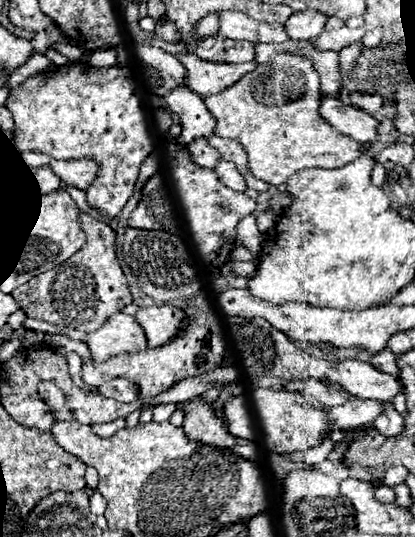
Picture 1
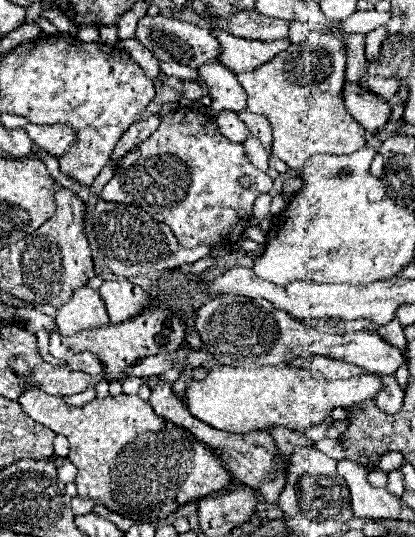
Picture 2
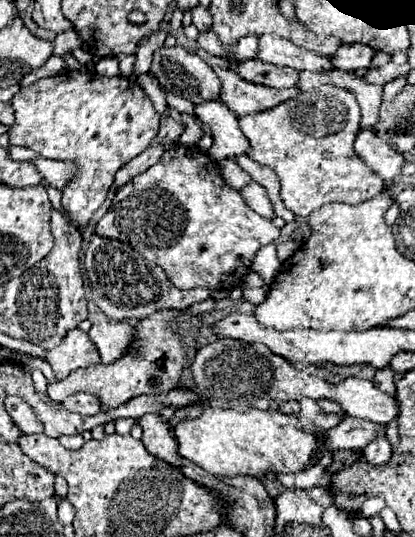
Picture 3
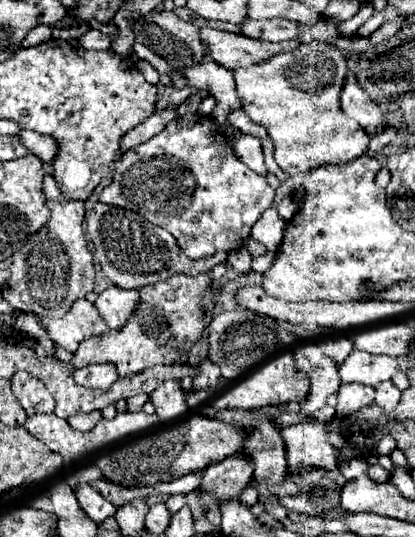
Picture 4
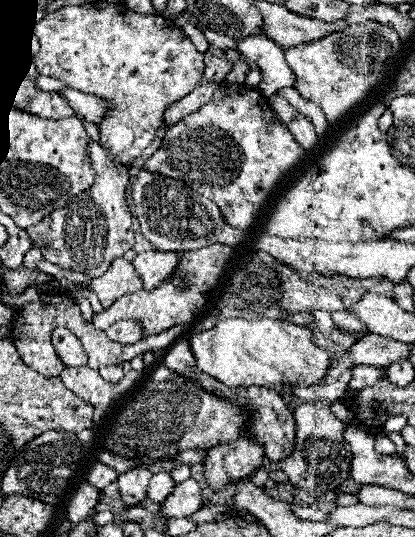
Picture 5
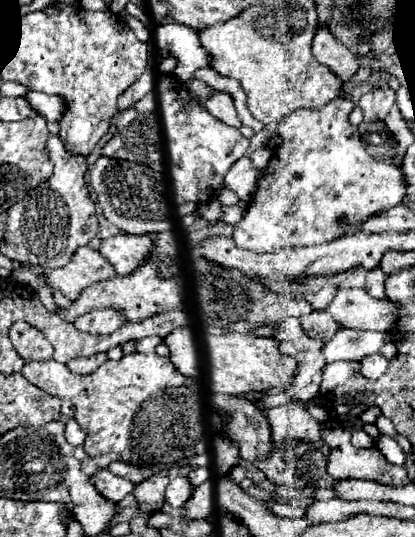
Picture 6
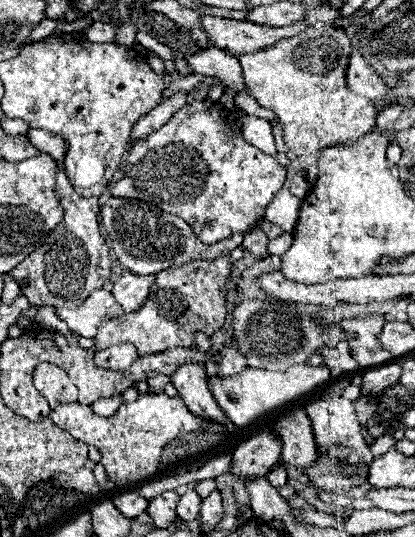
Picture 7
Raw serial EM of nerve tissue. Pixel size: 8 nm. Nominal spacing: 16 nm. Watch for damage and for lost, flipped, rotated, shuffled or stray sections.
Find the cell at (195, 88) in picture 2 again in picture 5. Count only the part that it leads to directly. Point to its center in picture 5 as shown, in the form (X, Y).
(240, 70)

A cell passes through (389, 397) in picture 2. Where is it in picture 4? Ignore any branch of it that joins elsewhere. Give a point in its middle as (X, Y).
(388, 398)

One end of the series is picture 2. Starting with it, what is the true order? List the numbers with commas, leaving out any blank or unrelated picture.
2, 1, 3, 5, 6, 4, 7

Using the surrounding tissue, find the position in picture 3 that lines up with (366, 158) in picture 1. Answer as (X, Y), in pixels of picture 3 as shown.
(385, 197)

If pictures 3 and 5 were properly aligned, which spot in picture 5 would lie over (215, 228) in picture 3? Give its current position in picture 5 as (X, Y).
(269, 166)

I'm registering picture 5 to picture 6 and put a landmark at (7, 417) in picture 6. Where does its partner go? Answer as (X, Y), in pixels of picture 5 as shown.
(42, 419)

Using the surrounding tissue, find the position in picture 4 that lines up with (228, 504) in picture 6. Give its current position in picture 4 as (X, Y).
(239, 530)

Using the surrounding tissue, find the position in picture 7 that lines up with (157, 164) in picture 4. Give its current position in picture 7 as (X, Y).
(168, 154)

